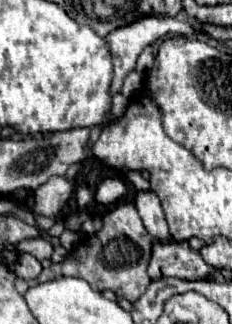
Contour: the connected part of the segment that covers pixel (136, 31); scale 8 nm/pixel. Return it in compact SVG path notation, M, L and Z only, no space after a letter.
M142 16L130 24L124 24L124 26L118 26L114 28L106 40L110 42L110 52L112 52L112 60L114 60L114 80L112 80L112 86L110 86L110 94L118 94L122 90L122 82L124 78L134 70L136 66L136 60L140 56L140 52L148 46L148 44L154 44L158 42L160 38L164 36L196 36L198 32L194 30L194 20L186 20L186 22L180 22L176 18L168 18L168 16Z

